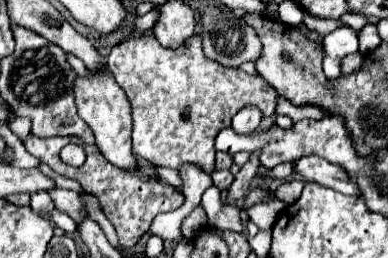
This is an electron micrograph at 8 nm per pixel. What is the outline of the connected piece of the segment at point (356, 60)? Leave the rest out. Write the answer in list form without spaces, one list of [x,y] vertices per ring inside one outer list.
[[[354,52],[354,54],[346,56],[346,58],[342,60],[342,74],[350,74],[350,72],[356,70],[360,64],[362,64],[362,54],[360,54],[360,52]]]

